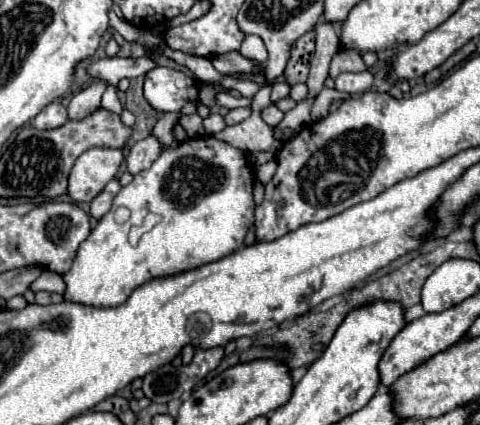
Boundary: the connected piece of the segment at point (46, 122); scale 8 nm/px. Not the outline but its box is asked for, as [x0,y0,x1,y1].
[31,102,67,130]

